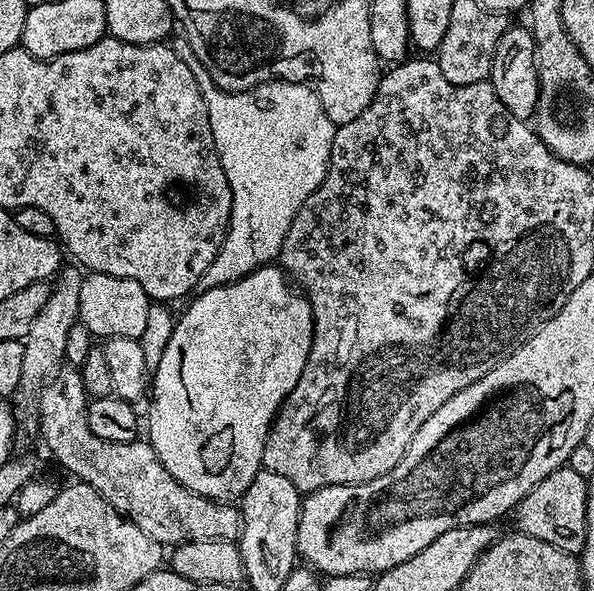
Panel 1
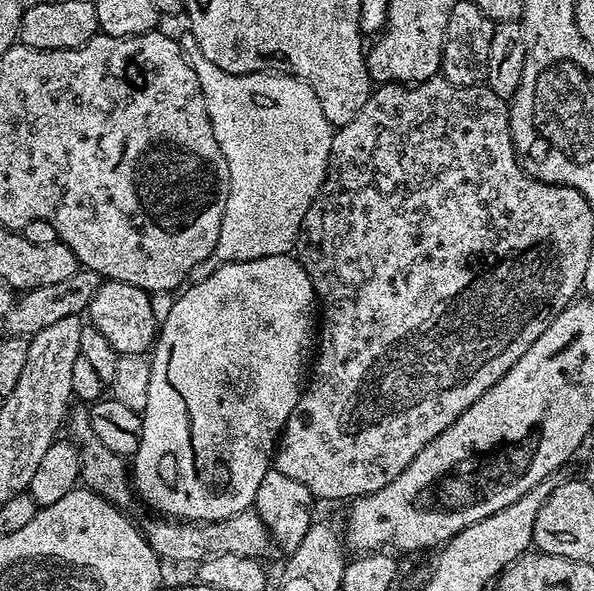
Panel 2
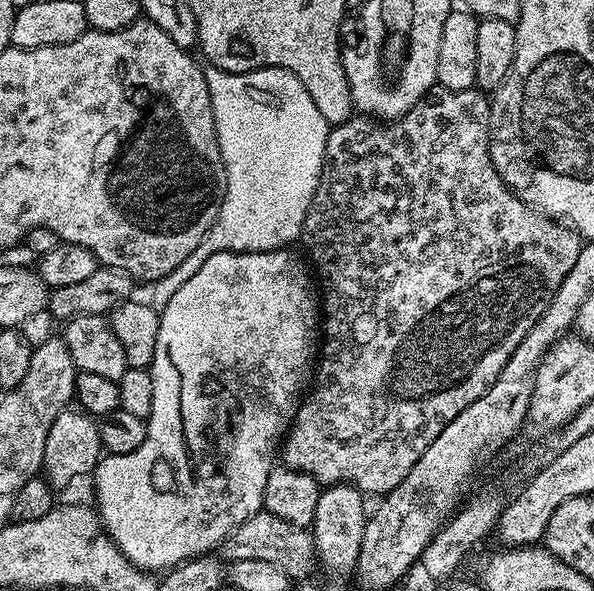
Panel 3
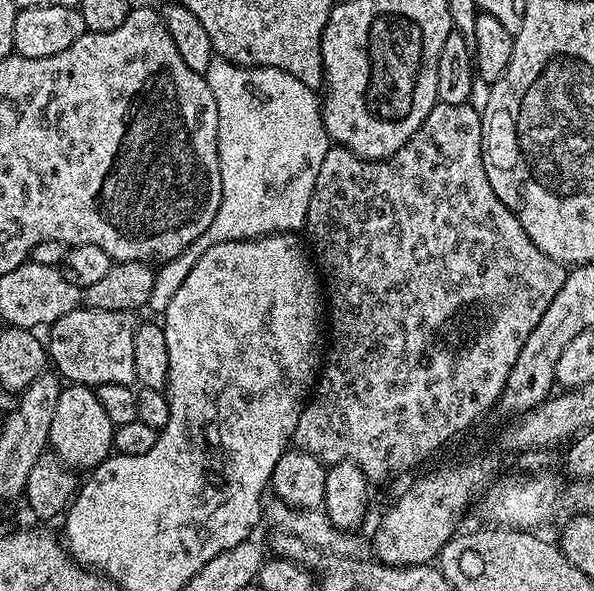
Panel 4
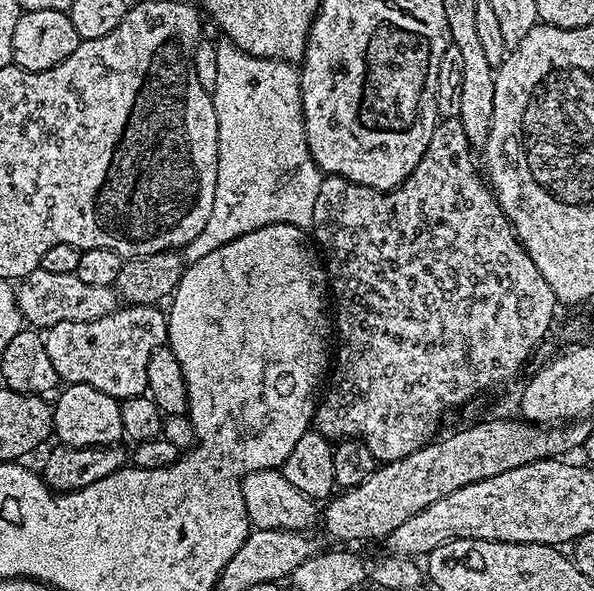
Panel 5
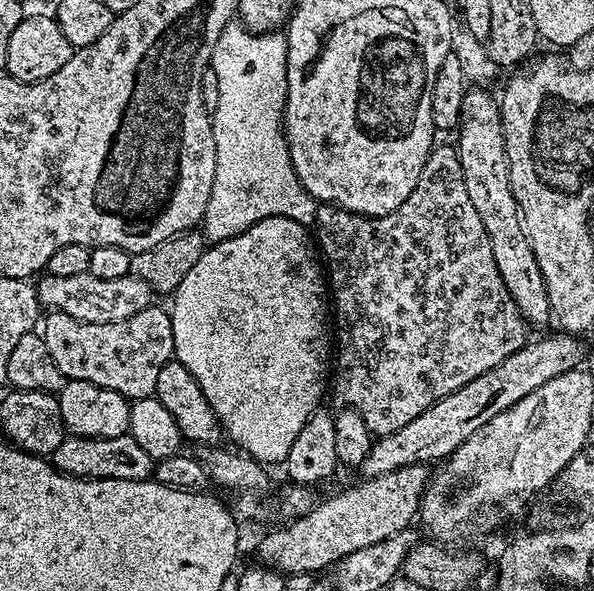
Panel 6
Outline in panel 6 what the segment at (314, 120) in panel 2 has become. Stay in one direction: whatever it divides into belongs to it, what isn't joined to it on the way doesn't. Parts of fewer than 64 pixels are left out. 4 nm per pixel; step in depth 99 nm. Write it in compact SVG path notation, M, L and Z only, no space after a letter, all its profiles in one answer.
M239 22L229 23L226 32L220 38L210 65L214 74L218 74L218 106L210 114L216 151L214 186L202 221L204 238L209 245L221 244L223 240L234 238L250 226L275 216L290 218L305 226L315 225L318 207L318 201L302 186L298 174L294 174L288 140L282 131L286 106L287 35L279 31L250 34Z

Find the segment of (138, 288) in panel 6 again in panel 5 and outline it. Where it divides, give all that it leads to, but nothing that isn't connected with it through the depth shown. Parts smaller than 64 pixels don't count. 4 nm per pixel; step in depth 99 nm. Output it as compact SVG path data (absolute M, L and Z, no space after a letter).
M40 267L19 281L16 301L25 321L36 330L53 328L58 322L90 322L104 318L118 307L115 287L89 286L75 272L50 274L50 270L42 270Z

